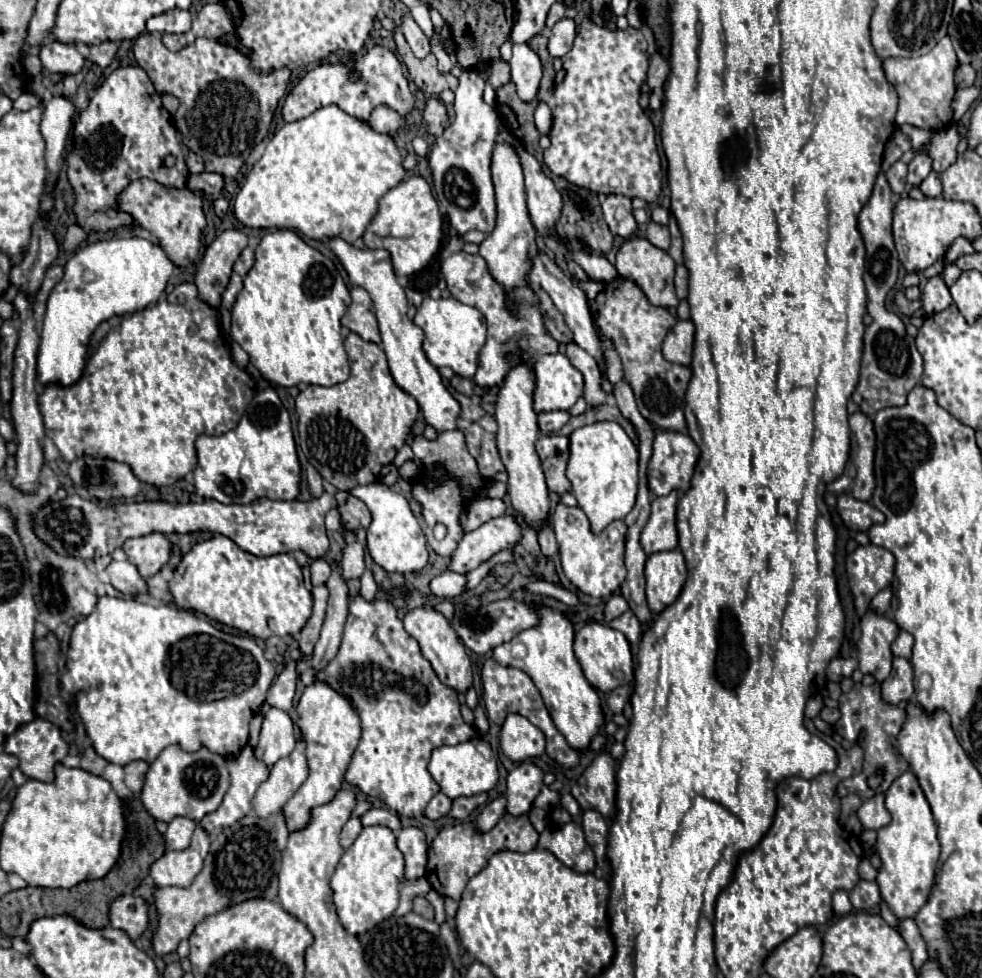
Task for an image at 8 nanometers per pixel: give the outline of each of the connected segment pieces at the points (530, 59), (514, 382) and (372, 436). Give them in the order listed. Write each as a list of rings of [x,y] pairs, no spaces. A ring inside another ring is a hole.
[[[512,43],[512,59],[510,59],[510,69],[512,69],[512,81],[518,89],[518,97],[522,101],[532,101],[538,93],[538,85],[542,79],[542,63],[538,55],[528,47],[528,45],[516,45]]]
[[[520,361],[510,367],[510,371],[504,377],[504,383],[498,391],[496,399],[496,443],[502,457],[502,463],[508,471],[508,495],[512,499],[512,505],[522,513],[524,521],[538,529],[548,521],[550,511],[550,499],[548,489],[544,481],[544,471],[540,465],[540,457],[536,453],[536,439],[538,439],[538,415],[532,409],[532,397],[534,397],[534,369],[532,361]]]
[[[350,333],[344,345],[350,361],[350,377],[332,387],[308,385],[296,397],[296,411],[298,443],[306,459],[336,489],[350,491],[356,485],[376,483],[380,469],[394,461],[418,415],[418,403],[396,385],[386,355],[376,343]]]

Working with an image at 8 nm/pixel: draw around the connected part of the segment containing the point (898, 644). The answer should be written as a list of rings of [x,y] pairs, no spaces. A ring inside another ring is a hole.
[[[900,631],[898,633],[898,639],[892,643],[892,653],[896,657],[904,657],[904,659],[910,659],[912,655],[912,645],[914,645],[914,637],[906,631]]]

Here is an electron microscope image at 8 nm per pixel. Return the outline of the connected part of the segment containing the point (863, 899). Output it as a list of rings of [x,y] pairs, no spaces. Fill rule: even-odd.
[[[860,881],[856,889],[850,891],[850,901],[856,911],[870,911],[880,903],[880,891],[878,885],[872,881]]]

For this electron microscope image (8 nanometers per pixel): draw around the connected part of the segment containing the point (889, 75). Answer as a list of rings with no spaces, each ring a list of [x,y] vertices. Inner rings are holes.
[[[942,37],[938,45],[925,55],[916,58],[888,57],[882,63],[886,79],[896,87],[898,93],[898,113],[896,113],[896,123],[904,125],[916,125],[916,127],[926,127],[926,129],[942,129],[944,125],[948,127],[952,123],[952,97],[956,93],[955,71],[958,67],[958,59],[952,47],[950,37]]]

